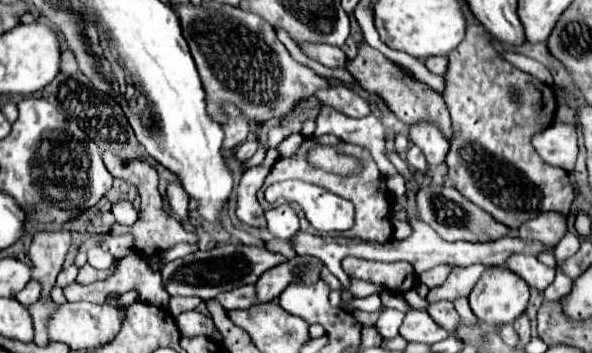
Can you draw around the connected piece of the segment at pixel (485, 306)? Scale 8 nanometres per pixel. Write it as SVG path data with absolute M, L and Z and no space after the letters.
M503 266L487 268L485 274L475 284L473 292L469 294L469 306L471 306L473 314L481 320L481 324L485 324L489 328L501 328L501 326L513 324L525 312L527 304L529 304L527 282L517 278L517 274L513 274L511 270L507 270Z

